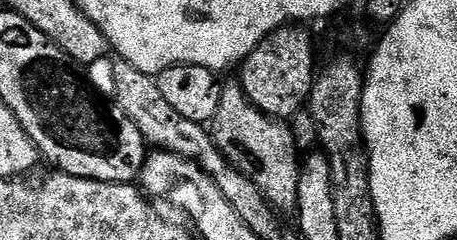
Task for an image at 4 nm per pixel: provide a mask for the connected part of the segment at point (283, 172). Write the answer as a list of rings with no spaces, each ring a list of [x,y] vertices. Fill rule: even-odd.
[[[227,82],[222,88],[216,117],[210,120],[208,130],[220,153],[224,153],[235,169],[243,171],[263,191],[275,212],[293,212],[297,208],[300,150],[289,122],[266,115],[237,82]]]

